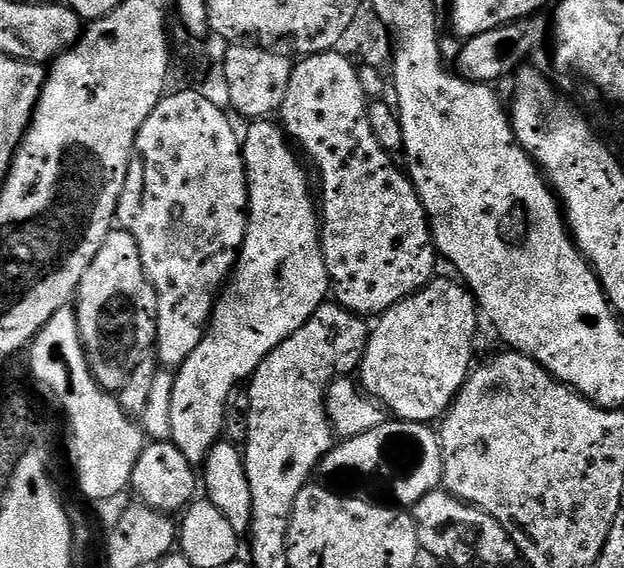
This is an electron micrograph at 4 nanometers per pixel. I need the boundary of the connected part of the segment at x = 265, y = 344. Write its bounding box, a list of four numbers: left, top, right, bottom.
[166,118,330,466]

